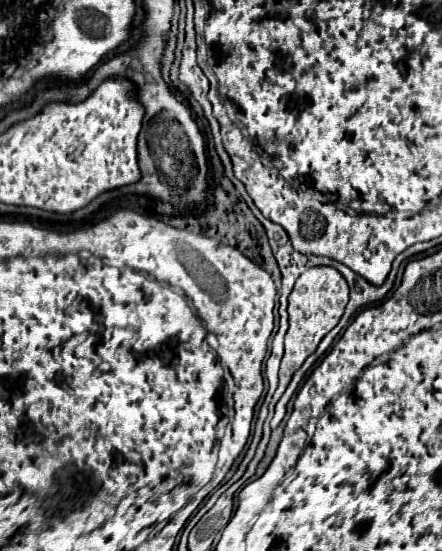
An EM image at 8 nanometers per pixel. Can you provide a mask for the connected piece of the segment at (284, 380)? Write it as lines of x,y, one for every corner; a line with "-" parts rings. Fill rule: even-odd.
325,265
309,267
297,279
297,283
289,295
289,331
285,335
285,355
281,359
281,369
279,369
279,387
273,395
271,407
275,407
275,403
285,393
293,373
317,349
319,341
339,323
347,301
349,301
349,285
347,285
345,277
341,277
341,273
333,267
325,267

